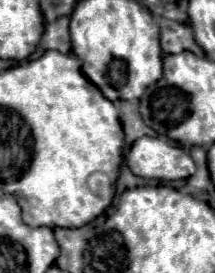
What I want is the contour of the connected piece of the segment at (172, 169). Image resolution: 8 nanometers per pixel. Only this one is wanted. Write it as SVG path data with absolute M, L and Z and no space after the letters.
M140 137L134 141L126 165L138 177L162 181L186 179L196 171L192 157L182 147L170 145L158 137Z

